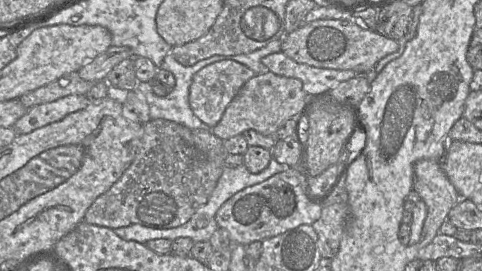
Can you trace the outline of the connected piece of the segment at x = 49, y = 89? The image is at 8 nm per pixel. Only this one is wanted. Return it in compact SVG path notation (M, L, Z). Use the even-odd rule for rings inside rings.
M72 72L22 95L19 99L29 109L35 105L49 103L72 94L86 95L93 84L82 79L78 72Z

